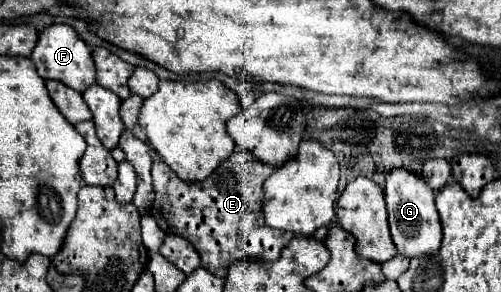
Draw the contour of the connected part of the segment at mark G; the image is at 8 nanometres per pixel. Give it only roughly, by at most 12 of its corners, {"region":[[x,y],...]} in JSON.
{"region":[[421,175],[385,179],[391,237],[419,257],[441,245],[435,195]]}

